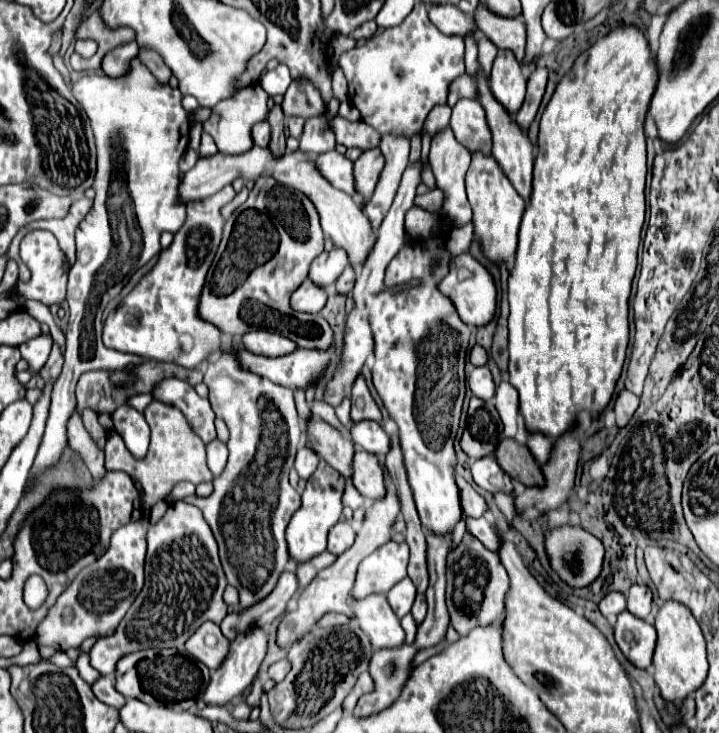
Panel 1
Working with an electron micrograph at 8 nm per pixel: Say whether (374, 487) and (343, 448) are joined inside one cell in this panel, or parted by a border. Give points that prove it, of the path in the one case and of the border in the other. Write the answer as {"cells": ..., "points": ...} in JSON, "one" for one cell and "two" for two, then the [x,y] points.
{"cells":"two","points":[[350,482],[352,475],[352,460],[356,448]]}

